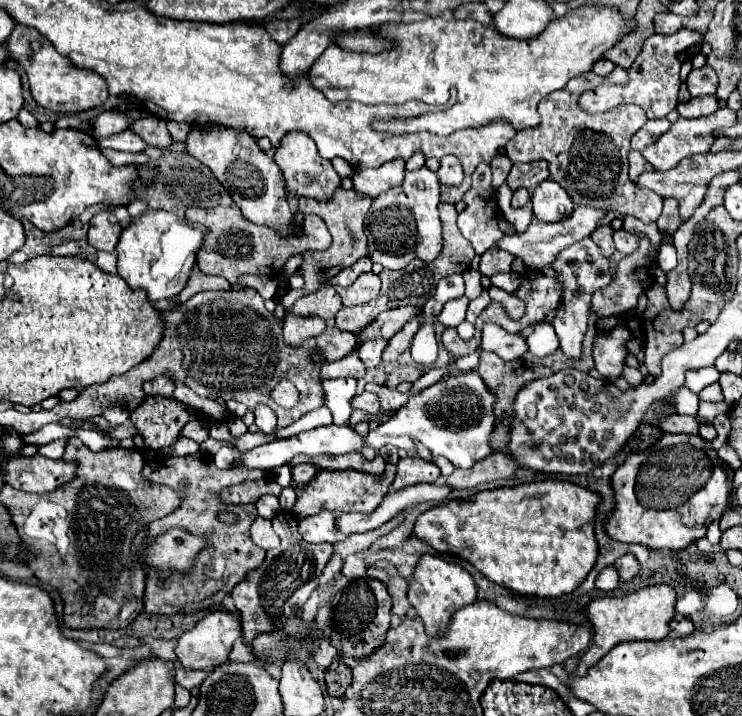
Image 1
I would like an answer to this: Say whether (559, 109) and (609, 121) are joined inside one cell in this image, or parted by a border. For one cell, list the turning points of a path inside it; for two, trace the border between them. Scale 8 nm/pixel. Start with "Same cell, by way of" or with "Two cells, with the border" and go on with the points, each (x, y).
Same cell, by way of (560, 112)

